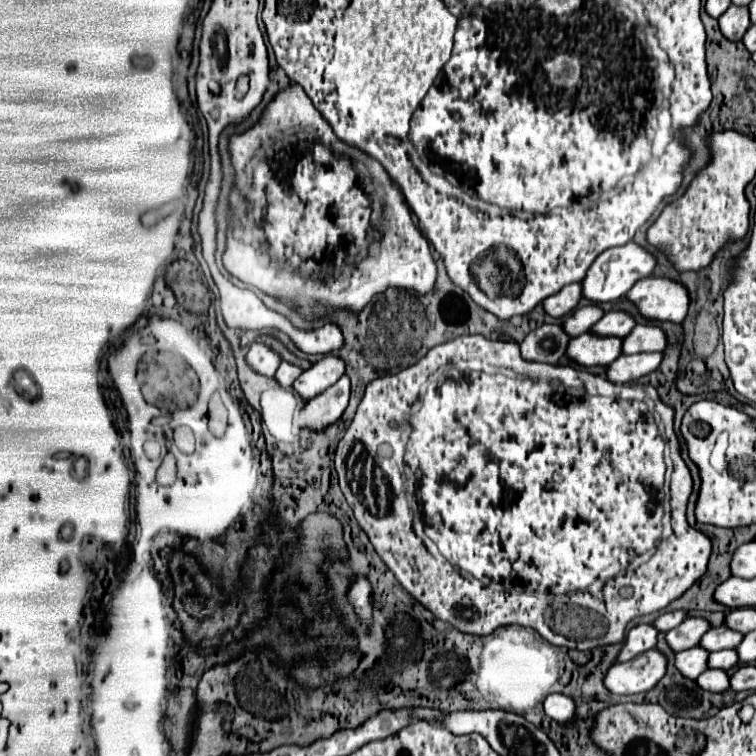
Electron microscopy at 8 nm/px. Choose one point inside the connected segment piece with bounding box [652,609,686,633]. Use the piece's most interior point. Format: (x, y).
(664, 623)

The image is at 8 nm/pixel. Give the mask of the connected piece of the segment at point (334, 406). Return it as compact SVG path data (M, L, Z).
M342 375L332 387L328 387L324 393L306 403L306 407L298 413L298 425L312 429L324 429L332 425L344 413L348 405L348 395L350 379Z

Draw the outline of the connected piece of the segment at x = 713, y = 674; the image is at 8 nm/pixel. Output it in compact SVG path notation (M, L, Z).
M708 669L704 671L696 683L706 689L706 691L712 691L712 693L724 693L726 689L730 689L730 677L726 671L722 669Z

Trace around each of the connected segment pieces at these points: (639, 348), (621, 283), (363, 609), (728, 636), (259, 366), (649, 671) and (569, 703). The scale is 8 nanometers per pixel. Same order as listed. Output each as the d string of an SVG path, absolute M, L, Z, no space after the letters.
M636 325L628 337L624 337L622 353L652 353L652 351L664 351L668 345L666 333L658 325Z
M630 241L622 247L614 247L614 249L606 249L606 253L602 253L594 265L588 269L586 277L582 279L582 295L592 301L592 303L606 303L606 301L614 301L624 297L632 285L644 277L650 277L656 269L656 257L654 253L650 253L648 249L644 249L642 245Z
M358 577L356 583L352 585L350 603L354 605L354 609L356 609L358 617L362 619L362 623L370 625L370 615L372 615L372 607L370 607L370 583L364 577Z
M722 625L722 627L710 629L710 631L702 637L700 645L702 645L704 649L708 649L708 651L736 649L736 647L738 647L738 641L742 641L742 637L744 637L742 633L738 633L738 631L734 631L734 629L726 629L726 625Z
M256 341L256 343L250 345L250 351L248 351L248 355L246 355L246 361L248 361L248 365L250 365L254 371L272 377L272 375L276 373L278 365L282 363L282 357L280 357L280 353L276 353L272 347L268 347L266 343Z
M650 649L626 663L612 665L608 669L604 683L610 689L610 693L616 695L646 693L654 685L658 685L662 675L666 675L666 667L668 667L666 655L658 649Z
M552 693L544 699L544 711L550 719L554 719L556 723L564 723L570 725L576 717L576 705L568 695L562 693Z

